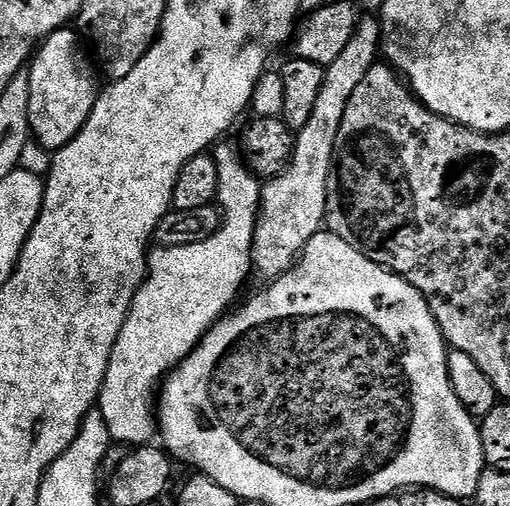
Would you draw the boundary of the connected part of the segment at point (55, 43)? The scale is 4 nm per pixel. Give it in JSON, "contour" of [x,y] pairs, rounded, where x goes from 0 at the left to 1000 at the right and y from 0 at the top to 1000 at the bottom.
{"contour":[[[139,53],[114,57],[104,71],[96,71],[76,89],[53,144],[59,162],[55,239],[69,283],[96,296],[127,292],[169,249],[192,188],[192,142],[175,105],[161,93],[159,73]]]}

